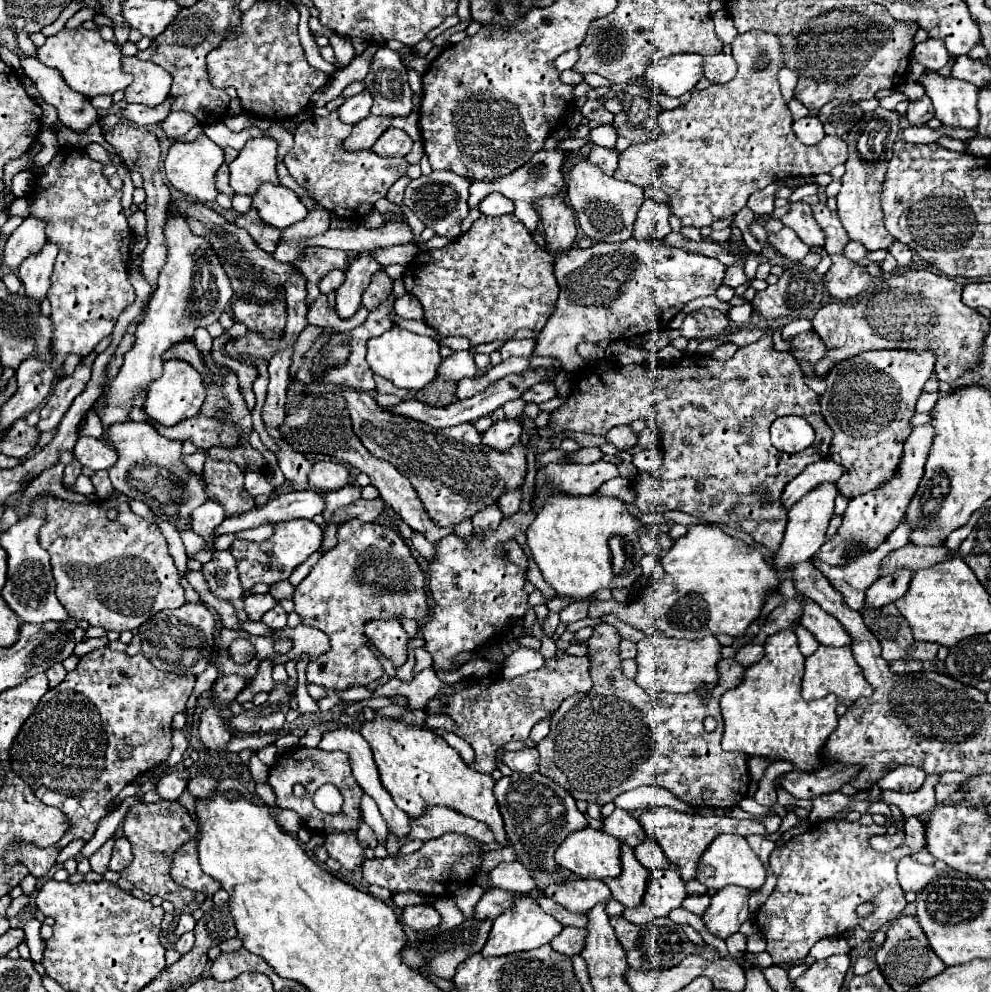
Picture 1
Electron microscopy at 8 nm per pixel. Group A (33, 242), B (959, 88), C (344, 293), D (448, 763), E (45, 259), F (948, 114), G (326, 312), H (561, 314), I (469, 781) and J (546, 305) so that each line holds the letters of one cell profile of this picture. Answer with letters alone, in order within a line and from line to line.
A
B F
C
D I
E
G
H
J

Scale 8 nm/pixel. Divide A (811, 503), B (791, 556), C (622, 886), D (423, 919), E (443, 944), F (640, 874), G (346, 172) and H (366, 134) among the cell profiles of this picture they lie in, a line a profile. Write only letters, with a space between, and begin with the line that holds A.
A B
C F
D
E
G
H

